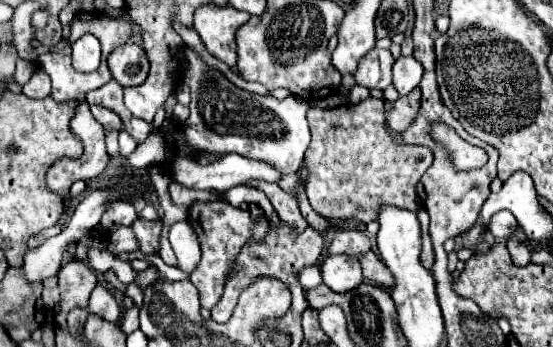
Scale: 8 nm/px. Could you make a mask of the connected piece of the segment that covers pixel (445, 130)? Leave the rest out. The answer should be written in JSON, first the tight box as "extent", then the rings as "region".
{"extent":[429,121,487,171],"region":[[[441,121],[431,123],[429,135],[437,143],[441,143],[441,147],[445,147],[449,161],[453,161],[453,167],[457,167],[461,171],[471,171],[471,169],[483,167],[487,163],[487,153],[483,149],[467,143],[451,127],[447,127]]]}

